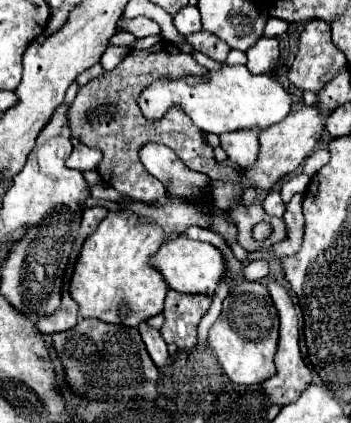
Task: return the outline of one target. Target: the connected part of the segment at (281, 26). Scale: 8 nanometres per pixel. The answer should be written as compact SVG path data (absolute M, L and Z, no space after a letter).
M269 17L264 30L264 36L267 37L279 37L284 33L287 33L291 24L287 21L279 18Z

